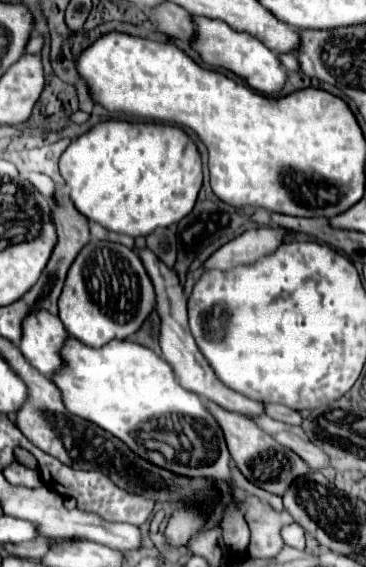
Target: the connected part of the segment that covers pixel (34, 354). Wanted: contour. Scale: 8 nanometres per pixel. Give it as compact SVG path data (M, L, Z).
M40 310L24 320L20 352L44 376L54 376L62 368L60 350L66 344L68 332L58 316Z

